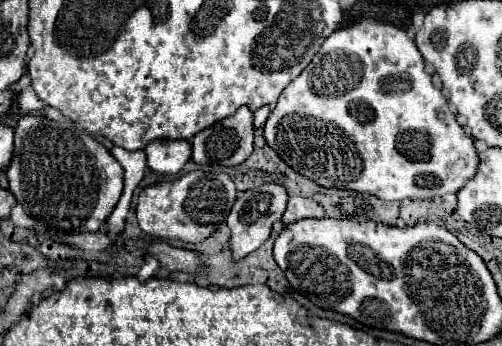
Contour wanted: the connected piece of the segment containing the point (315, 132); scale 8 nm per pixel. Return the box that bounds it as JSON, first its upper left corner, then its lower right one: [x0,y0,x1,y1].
[264,19,478,201]

